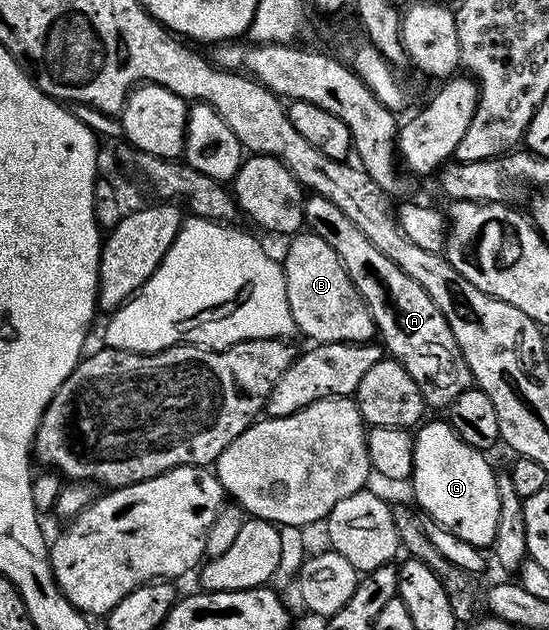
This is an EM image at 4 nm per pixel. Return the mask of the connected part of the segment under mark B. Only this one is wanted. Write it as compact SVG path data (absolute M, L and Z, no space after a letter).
M309 233L295 234L287 243L286 259L281 264L295 328L315 344L371 342L376 332L370 310L336 257L336 249L324 237Z

